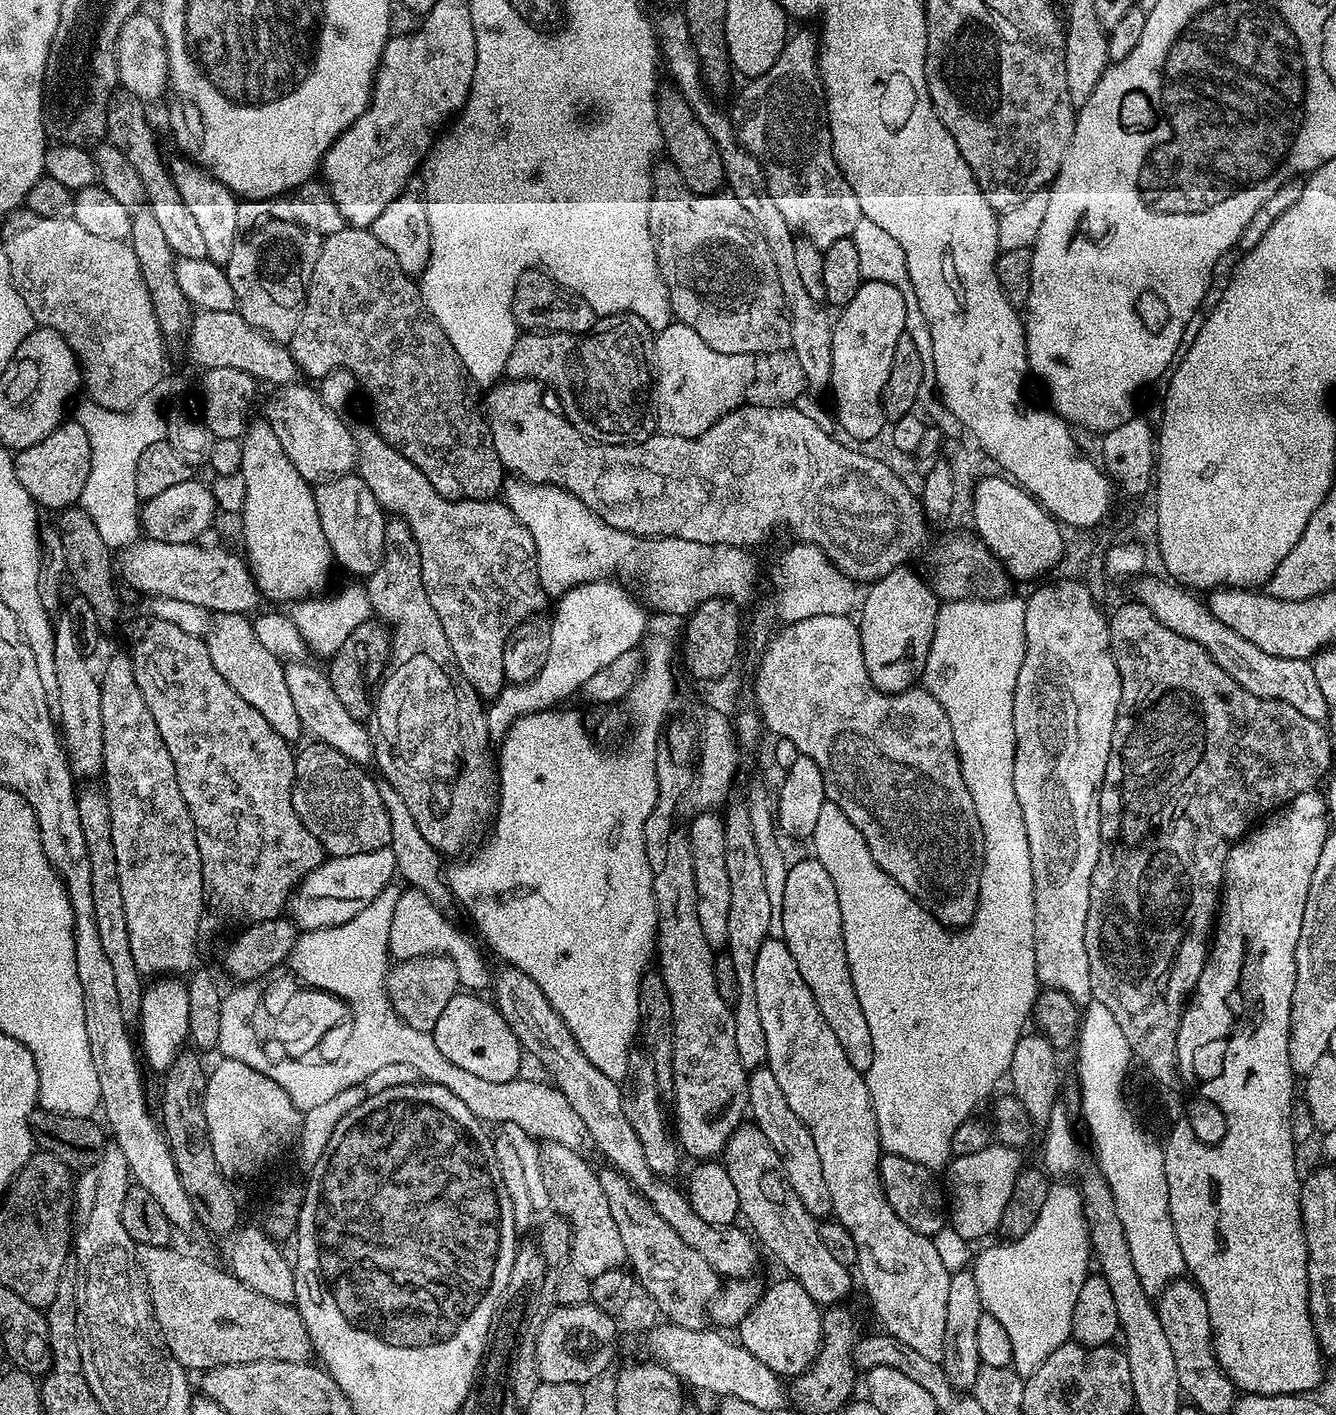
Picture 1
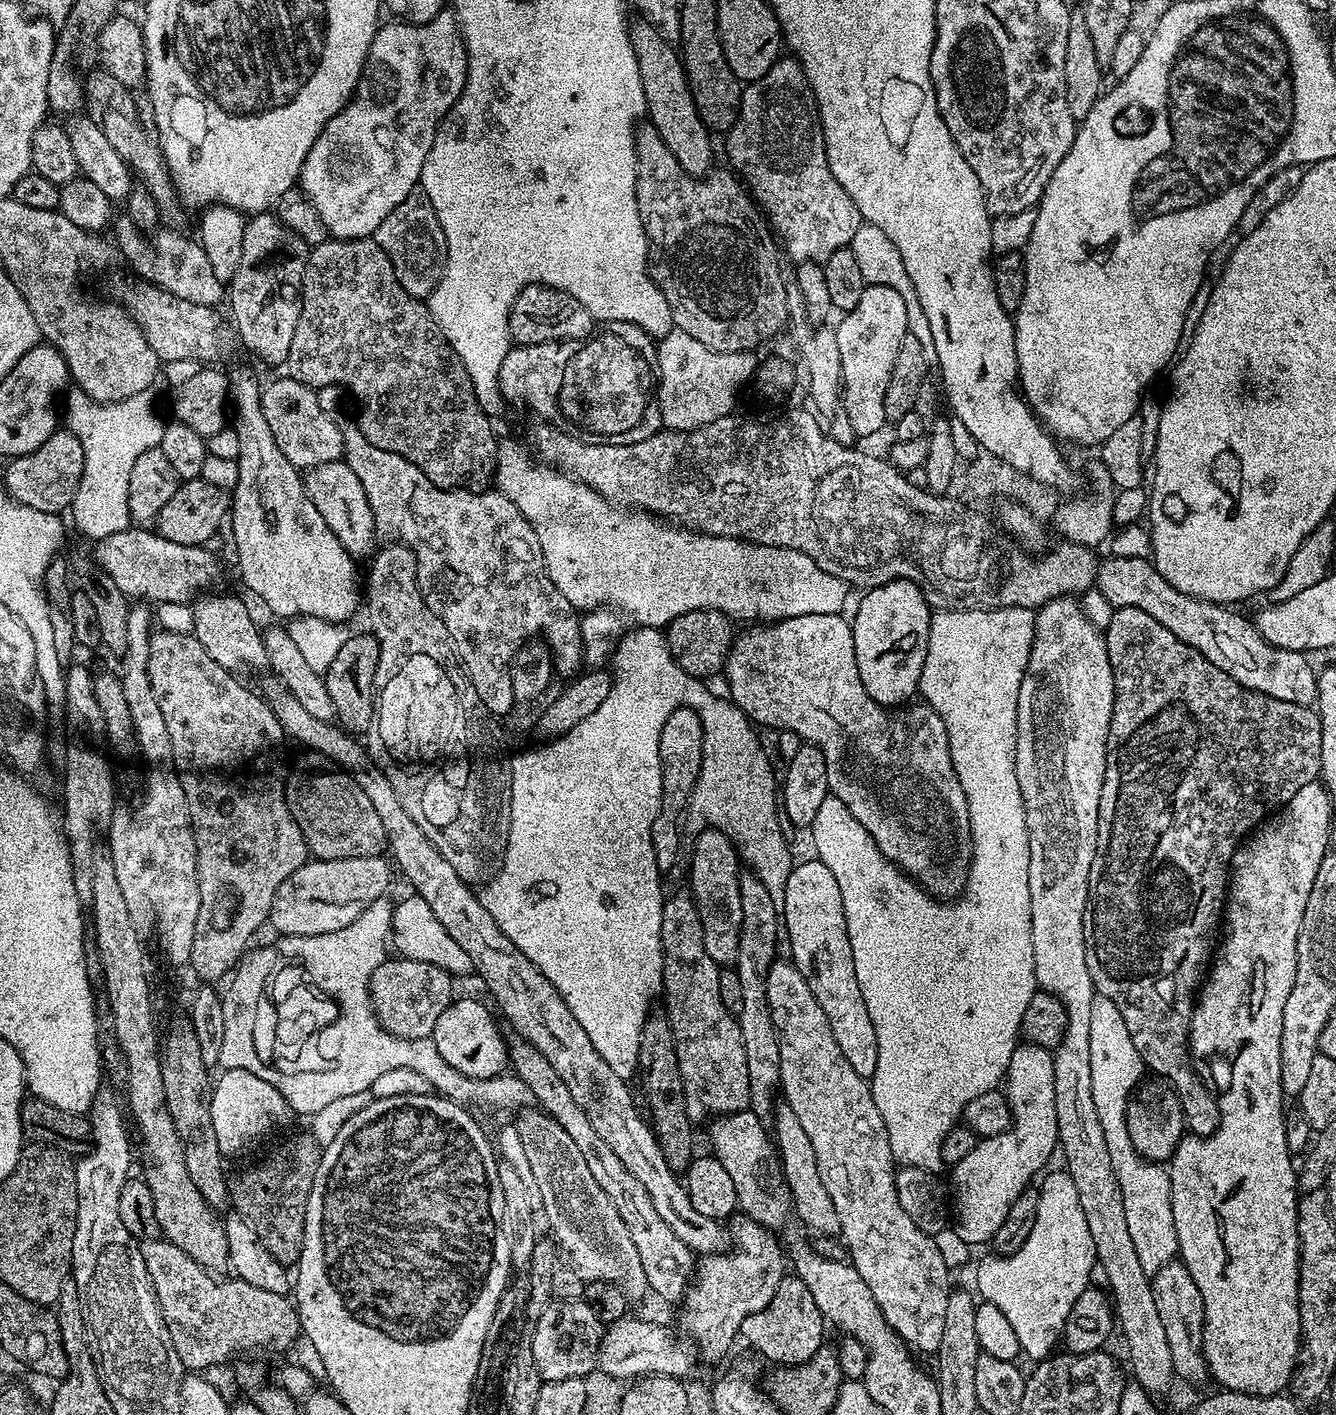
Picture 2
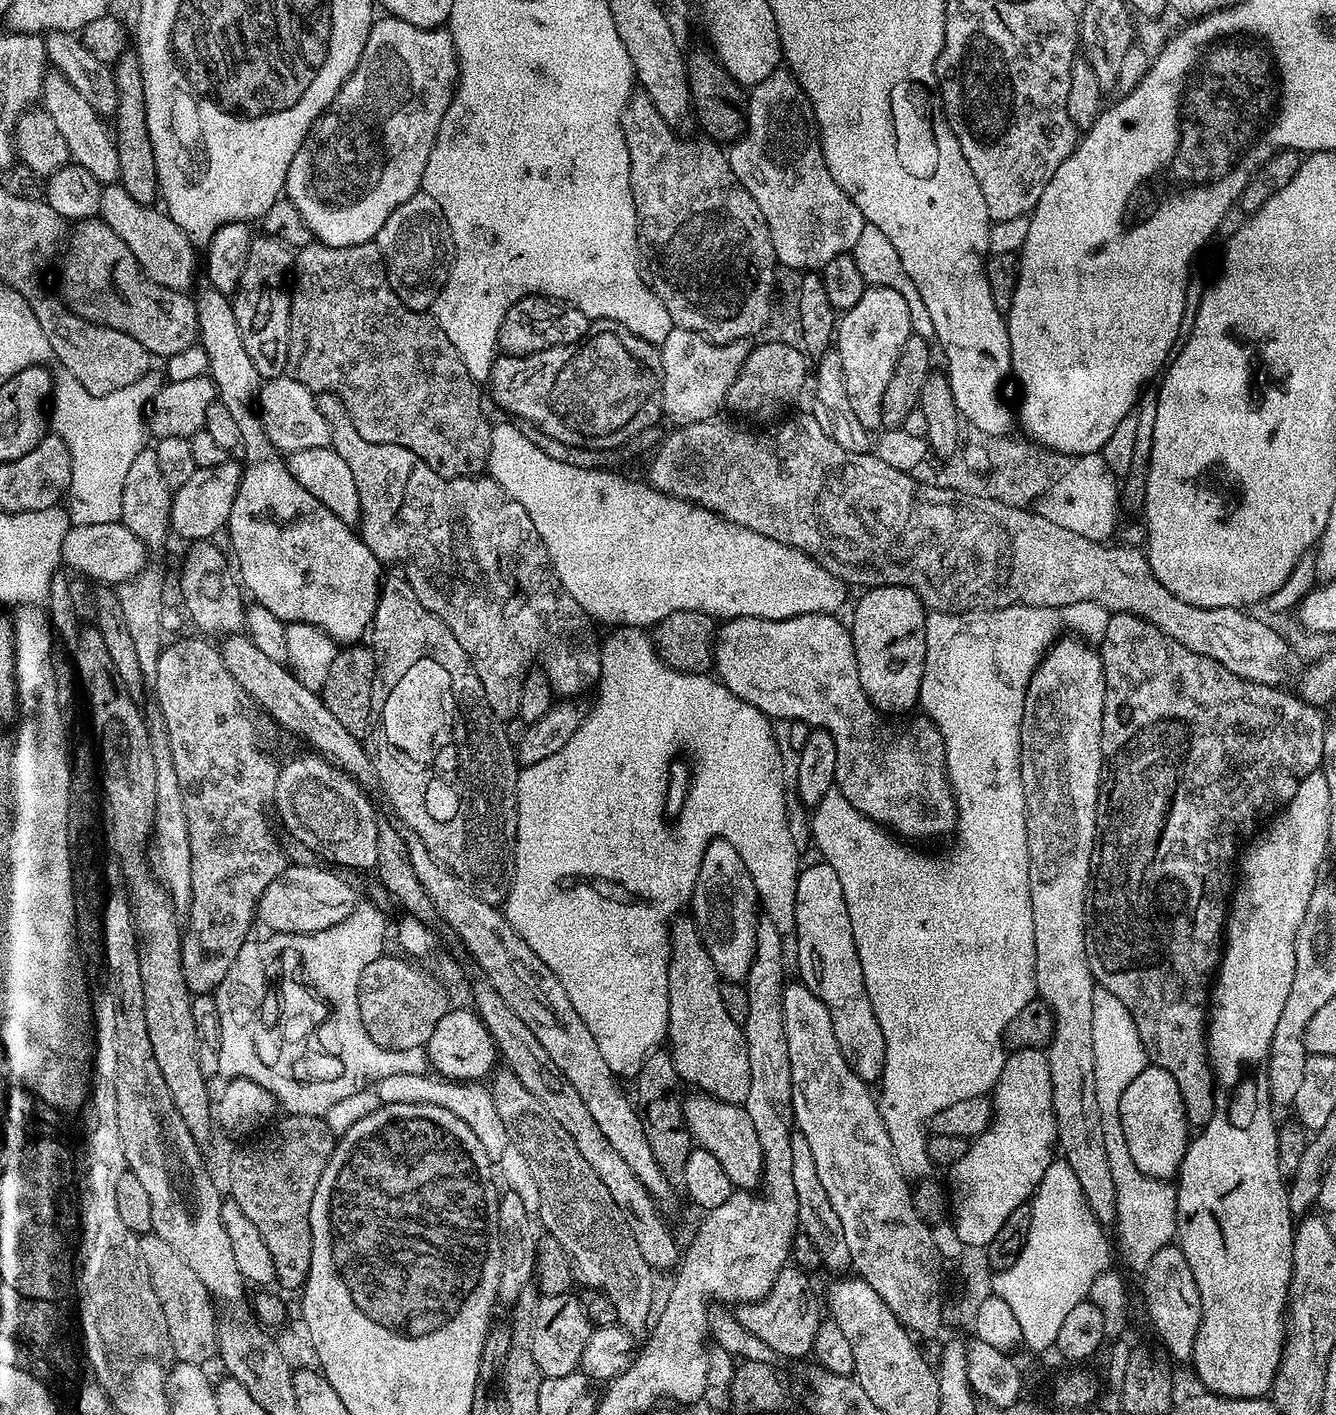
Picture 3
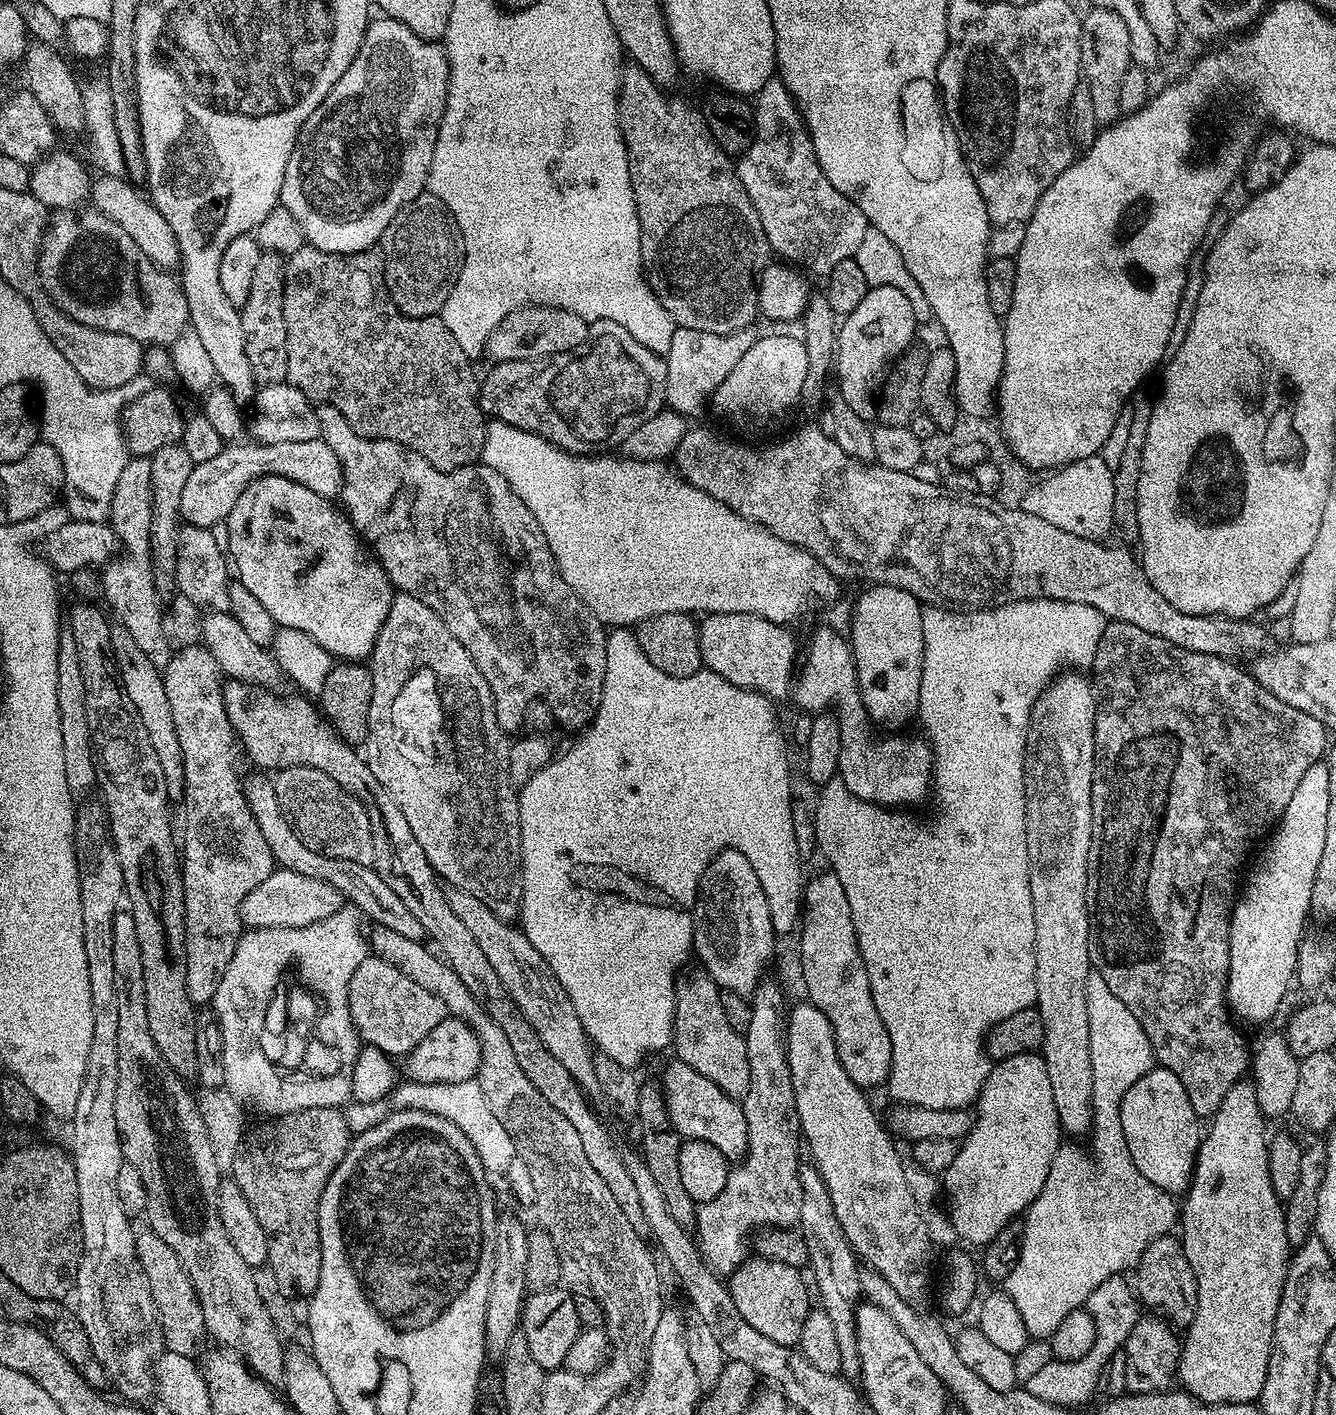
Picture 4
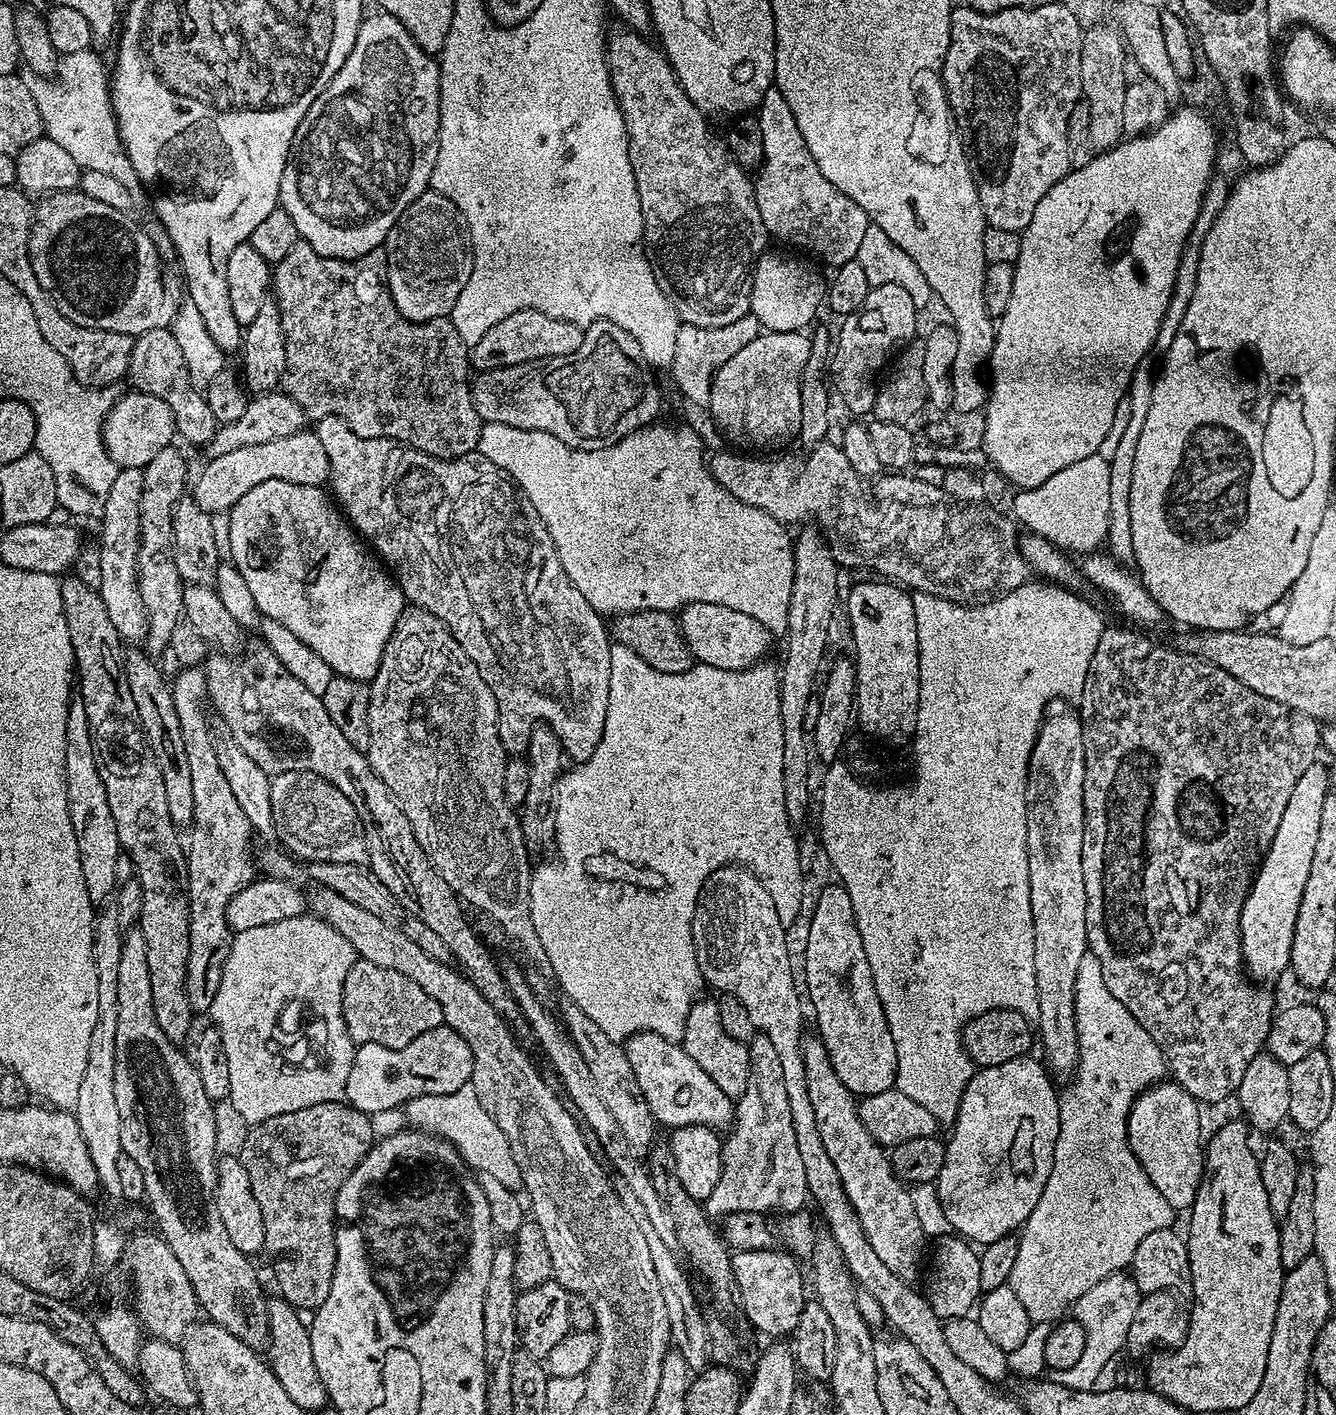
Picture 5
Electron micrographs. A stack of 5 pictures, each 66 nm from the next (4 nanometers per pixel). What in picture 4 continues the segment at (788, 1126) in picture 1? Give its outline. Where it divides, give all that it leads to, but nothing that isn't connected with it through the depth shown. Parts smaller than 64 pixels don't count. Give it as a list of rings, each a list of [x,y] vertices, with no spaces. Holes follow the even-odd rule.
[[[811,1162],[801,1163],[800,1181],[802,1182],[802,1210],[798,1229],[804,1236],[809,1251],[807,1267],[812,1270],[811,1279],[814,1281],[815,1291],[816,1288],[820,1291],[819,1307],[823,1308],[826,1314],[830,1314],[830,1323],[834,1325],[834,1334],[838,1337],[838,1354],[842,1354],[840,1372],[845,1377],[852,1378],[852,1375],[855,1377],[860,1370],[856,1310],[862,1298],[860,1290],[862,1268],[842,1230],[842,1222],[838,1222],[838,1214],[834,1214],[834,1206],[830,1202],[830,1190],[819,1168]]]

